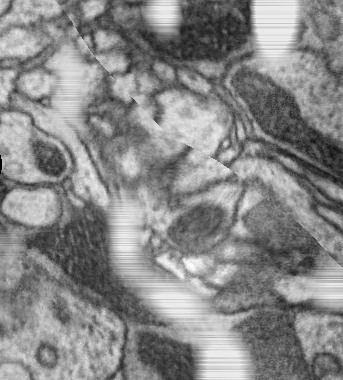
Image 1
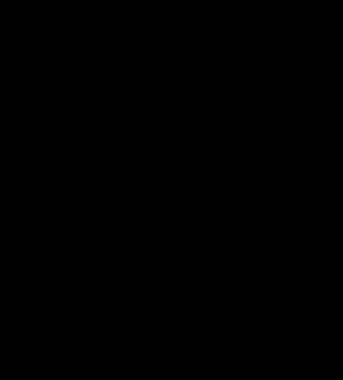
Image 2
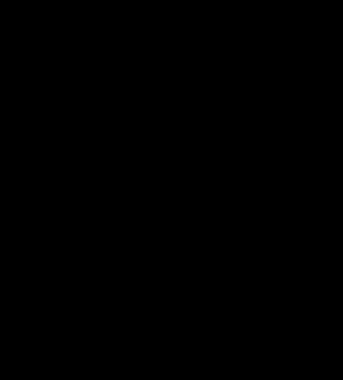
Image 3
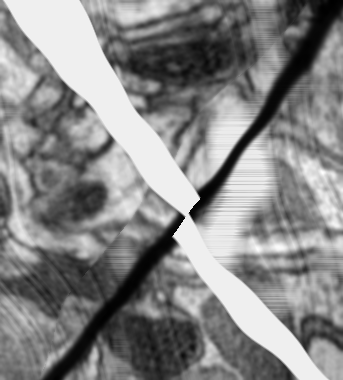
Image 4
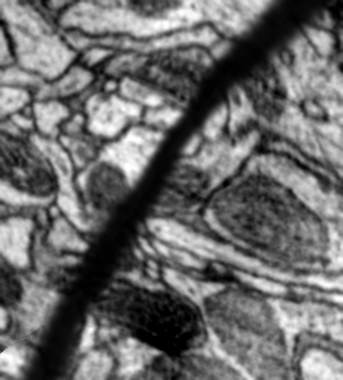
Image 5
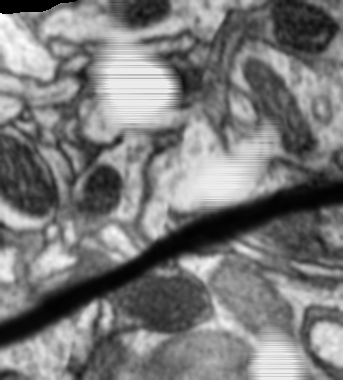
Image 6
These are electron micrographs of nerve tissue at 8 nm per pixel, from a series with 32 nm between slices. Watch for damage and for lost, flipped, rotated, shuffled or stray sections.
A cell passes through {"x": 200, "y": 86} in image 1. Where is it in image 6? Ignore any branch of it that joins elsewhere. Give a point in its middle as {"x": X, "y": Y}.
{"x": 240, "y": 106}

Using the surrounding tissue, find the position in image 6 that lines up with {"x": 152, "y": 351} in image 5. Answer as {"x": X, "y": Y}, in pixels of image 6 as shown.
{"x": 160, "y": 338}

